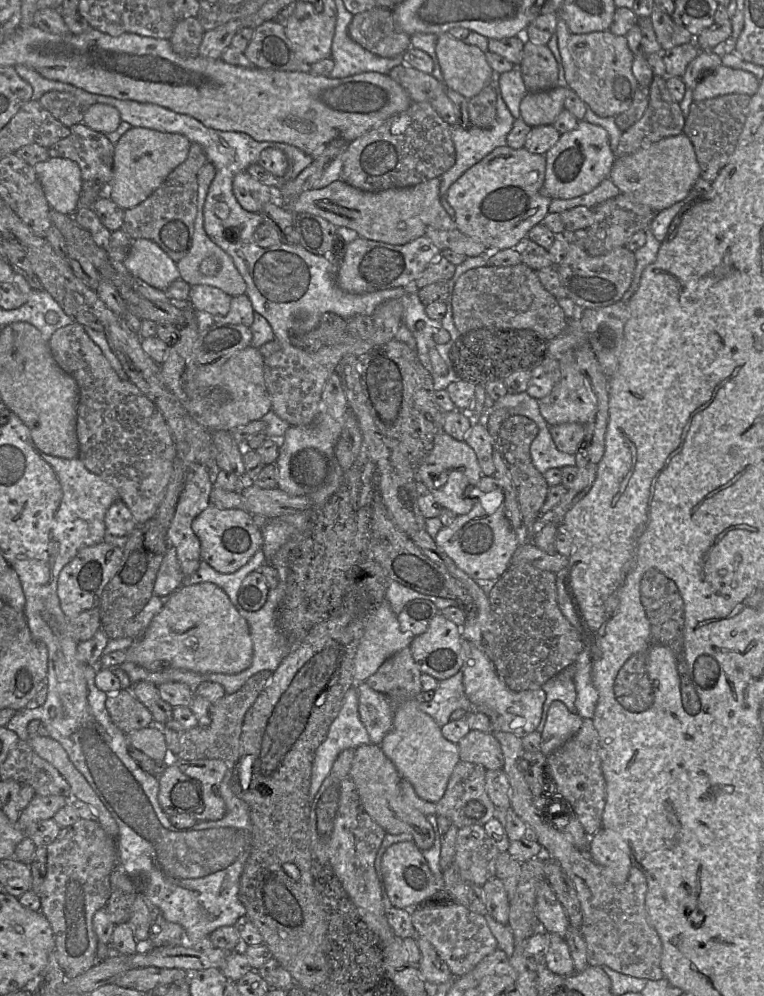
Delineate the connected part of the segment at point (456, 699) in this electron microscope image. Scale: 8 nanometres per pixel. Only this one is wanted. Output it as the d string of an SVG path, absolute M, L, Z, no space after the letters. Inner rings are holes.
M462 670L448 679L439 681L433 699L428 702L420 701L420 709L431 716L441 728L451 720L451 714L455 710L475 711L465 693Z

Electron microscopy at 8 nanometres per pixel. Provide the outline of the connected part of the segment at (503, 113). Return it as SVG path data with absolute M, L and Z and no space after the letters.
M493 71L491 85L496 95L496 119L493 125L488 129L482 129L476 126L462 127L459 124L450 127L451 138L455 147L455 163L445 173L443 173L440 179L440 200L441 204L450 215L454 217L455 212L452 206L446 200L446 194L449 187L471 166L479 162L486 155L488 155L495 148L506 145L506 138L511 131L515 118L507 108L505 104L499 86L500 74Z

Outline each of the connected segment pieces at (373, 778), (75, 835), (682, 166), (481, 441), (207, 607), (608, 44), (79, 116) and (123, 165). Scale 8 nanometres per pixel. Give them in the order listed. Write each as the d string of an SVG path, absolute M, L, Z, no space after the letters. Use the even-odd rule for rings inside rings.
M369 743L355 749L351 777L366 812L386 833L411 834L421 850L433 846L436 834L431 823L426 815L406 802L401 789L402 776L380 745Z
M79 818L73 825L60 829L57 838L46 847L46 874L40 885L40 911L51 924L55 938L55 955L66 979L82 975L97 962L99 939L93 928L94 914L105 908L112 893L110 876L119 865L117 841L108 836L97 821Z
M686 134L663 138L633 153L617 157L608 178L632 200L660 212L683 200L700 177L694 147Z
M483 416L474 418L474 425L467 433L464 441L475 451L484 476L493 476L493 438L483 424Z
M206 582L179 587L169 596L162 610L152 619L141 639L135 639L127 650L102 655L97 667L98 669L110 670L119 668L124 662L132 662L155 672L175 668L200 674L220 673L232 675L249 668L252 659L253 642L247 621L220 587Z
M561 11L557 13L557 18L556 35L568 87L600 117L615 118L627 111L639 85L632 71L634 55L626 36L615 35L609 30L573 34Z
M58 91L43 94L39 102L43 108L69 128L83 123L85 111L89 107L81 104L72 94Z
M133 127L115 144L113 179L105 195L123 210L145 201L166 180L168 175L188 157L191 142L176 133L163 133L148 128Z

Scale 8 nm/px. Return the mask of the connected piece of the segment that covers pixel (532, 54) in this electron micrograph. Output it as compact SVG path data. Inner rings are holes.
M525 40L520 67L528 92L546 91L559 85L557 62L547 45Z

